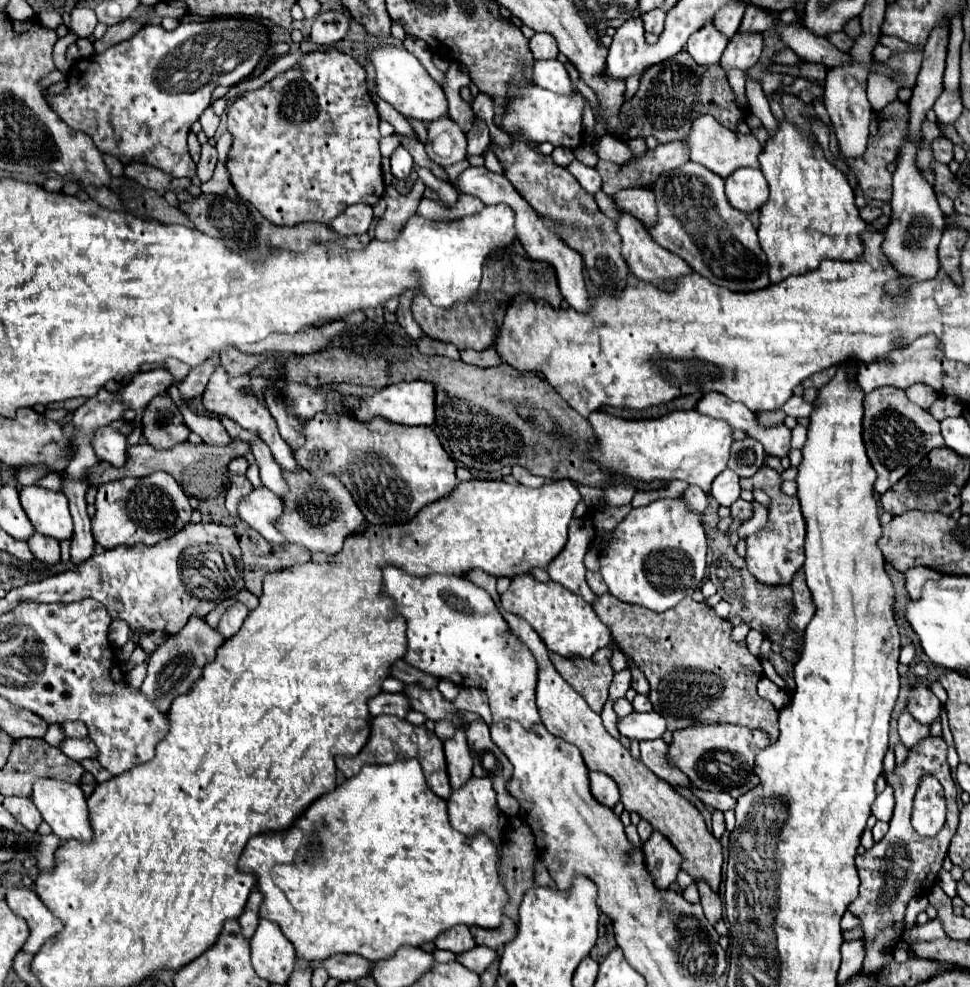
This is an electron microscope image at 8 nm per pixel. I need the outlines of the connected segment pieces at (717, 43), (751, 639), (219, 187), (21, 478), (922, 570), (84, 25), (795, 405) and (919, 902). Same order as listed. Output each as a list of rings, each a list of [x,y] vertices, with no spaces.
[[[708,21],[702,29],[698,29],[694,35],[690,35],[686,51],[692,55],[692,59],[696,63],[710,65],[710,63],[720,61],[726,43],[728,43],[728,37],[722,35],[714,27],[714,21]]]
[[[750,631],[748,633],[748,637],[746,637],[746,643],[748,643],[748,649],[750,649],[750,653],[752,655],[760,655],[760,645],[762,645],[762,641],[764,641],[764,635],[762,633],[758,633],[758,631]]]
[[[219,161],[216,165],[213,177],[209,181],[201,183],[200,189],[201,193],[223,195],[229,185],[231,185],[229,172],[225,163]]]
[[[22,467],[22,469],[18,469],[14,475],[16,475],[16,481],[18,481],[22,487],[26,487],[26,485],[32,485],[36,479],[44,477],[46,473],[48,473],[48,471],[42,469],[42,467]]]
[[[914,567],[914,569],[906,571],[904,577],[906,577],[906,589],[908,589],[910,597],[912,599],[920,599],[924,583],[926,581],[938,581],[942,577],[942,573],[930,569],[930,567]]]
[[[74,9],[70,13],[70,25],[68,27],[78,39],[82,39],[82,37],[90,37],[92,35],[96,23],[98,23],[98,19],[96,19],[92,9]]]
[[[790,397],[780,411],[798,419],[798,417],[808,417],[812,413],[812,407],[814,403],[806,403],[802,397]]]
[[[926,896],[914,897],[909,901],[904,916],[904,930],[911,929],[916,925],[918,914],[925,911],[928,905],[929,901]]]

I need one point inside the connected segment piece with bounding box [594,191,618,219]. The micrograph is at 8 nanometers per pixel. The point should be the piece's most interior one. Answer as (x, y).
(604, 202)

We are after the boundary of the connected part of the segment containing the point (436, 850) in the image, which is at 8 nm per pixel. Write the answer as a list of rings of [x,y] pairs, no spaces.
[[[406,759],[406,761],[398,761],[394,765],[362,767],[362,771],[358,775],[346,779],[334,791],[324,793],[322,797],[312,801],[308,805],[308,809],[294,821],[294,825],[290,825],[282,831],[260,833],[260,835],[252,837],[244,847],[244,853],[238,861],[238,869],[244,873],[256,875],[256,881],[258,881],[256,887],[264,895],[264,901],[260,905],[260,917],[270,919],[272,923],[276,923],[282,929],[282,933],[290,939],[290,943],[294,945],[296,955],[300,959],[318,961],[318,959],[326,959],[334,953],[348,953],[348,955],[354,953],[368,961],[378,961],[378,959],[394,955],[394,951],[398,951],[398,947],[402,947],[402,945],[418,947],[426,941],[434,941],[438,937],[438,933],[442,933],[458,923],[464,923],[468,927],[470,925],[490,927],[490,929],[498,927],[498,923],[502,921],[502,907],[506,905],[506,891],[498,877],[498,859],[500,859],[498,849],[486,835],[466,837],[450,827],[448,813],[446,813],[446,801],[428,789],[420,763],[416,759]]]

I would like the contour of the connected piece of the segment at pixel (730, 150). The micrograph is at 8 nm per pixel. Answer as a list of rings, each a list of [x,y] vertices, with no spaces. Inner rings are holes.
[[[702,115],[694,121],[694,127],[688,135],[688,145],[692,151],[690,161],[696,161],[696,163],[708,167],[710,171],[714,171],[720,177],[728,177],[734,169],[740,169],[740,167],[760,167],[758,155],[764,149],[752,133],[742,135],[742,133],[730,131],[730,129],[722,127],[712,115]]]

